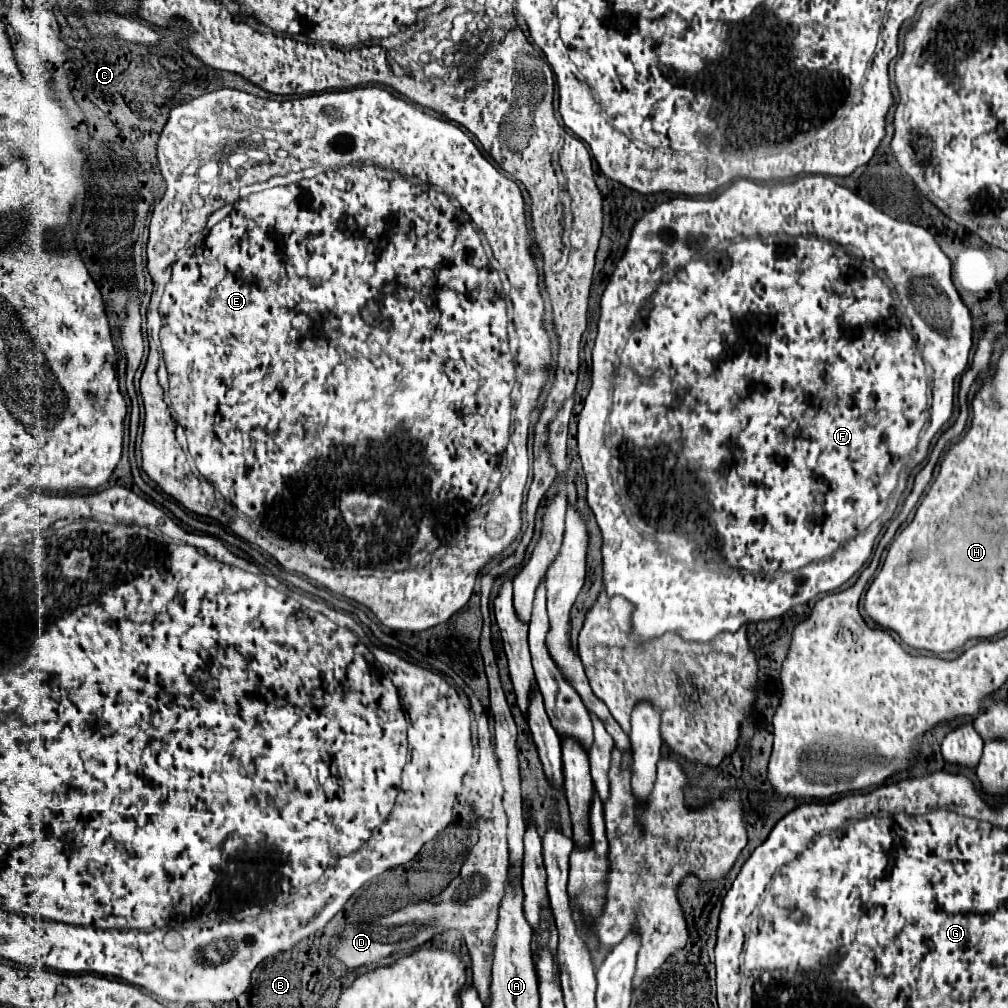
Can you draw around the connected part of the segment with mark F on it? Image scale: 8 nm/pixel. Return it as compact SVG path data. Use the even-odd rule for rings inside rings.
M821 174L803 176L789 184L757 184L751 180L737 180L711 200L675 198L663 202L635 224L629 242L631 248L627 248L625 256L619 260L601 298L603 320L599 320L599 334L592 349L592 384L579 414L577 442L587 478L587 502L603 532L605 592L609 596L621 594L635 604L631 636L643 642L675 630L685 640L709 642L719 632L737 632L743 624L777 618L795 604L807 604L819 594L833 592L857 570L861 570L872 555L875 540L884 524L893 518L911 471L927 456L927 448L935 432L951 418L953 386L955 378L961 376L969 364L973 324L967 306L951 282L951 260L923 226L889 218L849 188L843 188L829 176ZM839 244L861 260L841 260L843 252ZM931 382L935 382L935 422L929 414ZM635 474L639 474L635 482L637 492L639 486L643 492L637 500L629 496L629 488L625 484L619 484L621 478Z

